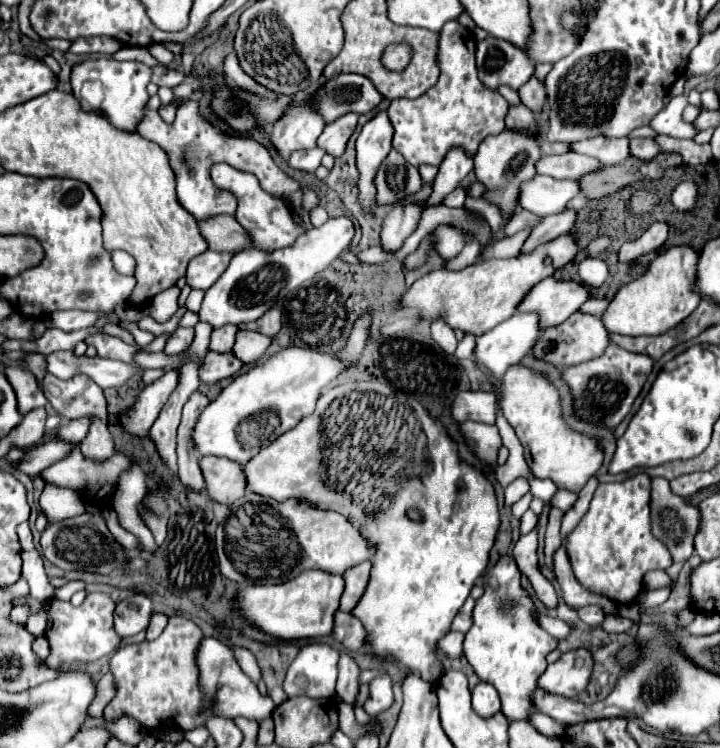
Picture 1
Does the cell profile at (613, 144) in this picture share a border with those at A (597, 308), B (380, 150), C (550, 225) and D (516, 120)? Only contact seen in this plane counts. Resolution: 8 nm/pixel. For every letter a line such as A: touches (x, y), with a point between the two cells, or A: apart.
A: apart
B: apart
C: apart
D: apart

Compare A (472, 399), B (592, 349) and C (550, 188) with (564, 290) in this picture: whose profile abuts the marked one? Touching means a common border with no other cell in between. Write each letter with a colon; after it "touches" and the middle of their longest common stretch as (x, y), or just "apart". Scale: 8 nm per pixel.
A: apart
B: touches (562, 321)
C: apart

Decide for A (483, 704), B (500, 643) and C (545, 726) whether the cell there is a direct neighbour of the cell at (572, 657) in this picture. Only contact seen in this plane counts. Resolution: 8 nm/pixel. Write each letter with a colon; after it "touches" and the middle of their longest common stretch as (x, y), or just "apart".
A: apart
B: touches (540, 675)
C: apart

